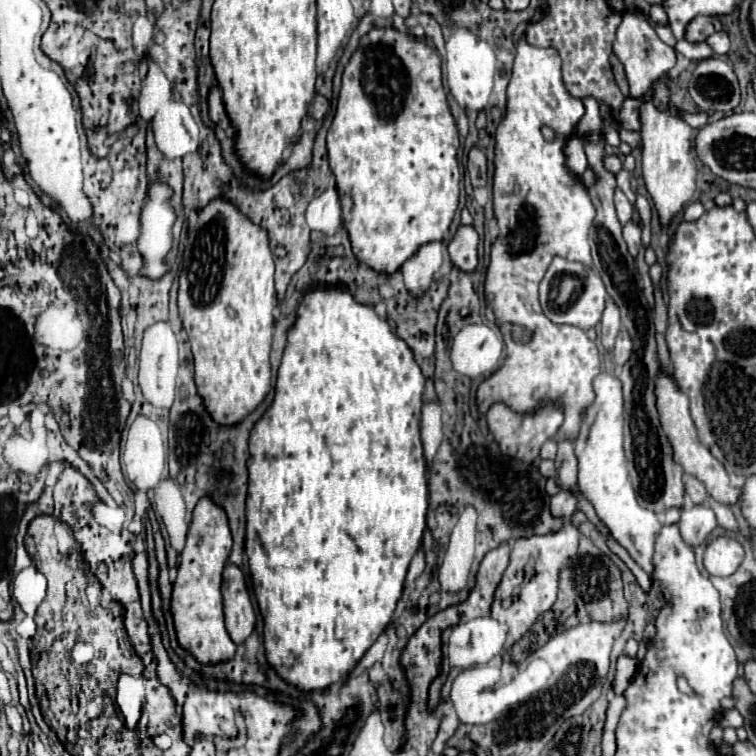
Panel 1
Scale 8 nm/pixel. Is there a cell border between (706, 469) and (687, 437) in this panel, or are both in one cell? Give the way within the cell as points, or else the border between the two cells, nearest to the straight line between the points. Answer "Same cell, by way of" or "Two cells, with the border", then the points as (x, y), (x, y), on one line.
Same cell, by way of (697, 454)

